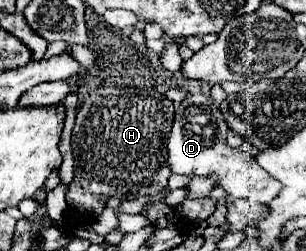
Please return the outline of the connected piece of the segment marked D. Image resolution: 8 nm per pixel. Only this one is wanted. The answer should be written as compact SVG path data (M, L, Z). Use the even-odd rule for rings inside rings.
M203 93L187 95L175 109L175 123L167 141L169 165L173 173L179 175L217 175L219 187L229 193L230 199L251 199L259 203L269 203L281 189L281 183L273 179L255 159L227 145L227 121L219 111L219 105Z

